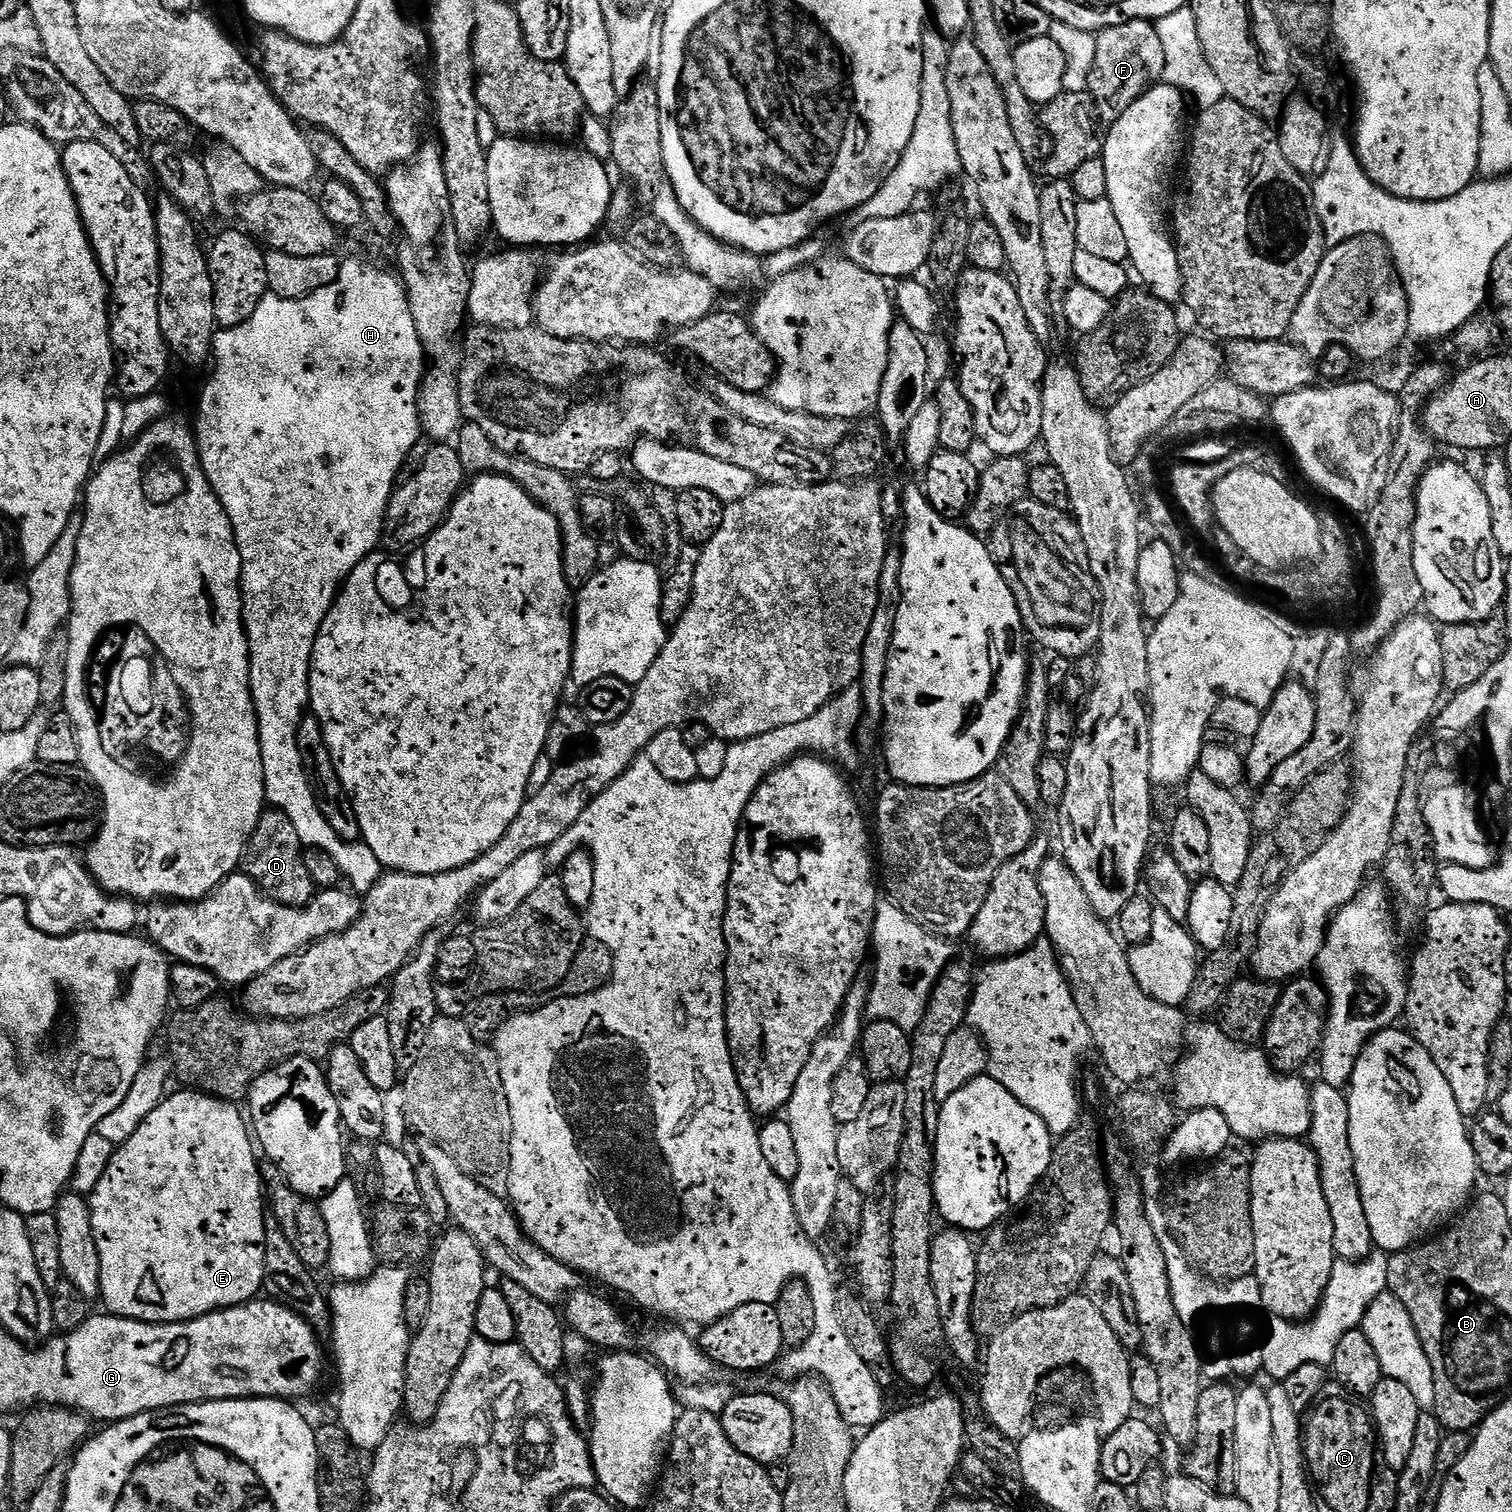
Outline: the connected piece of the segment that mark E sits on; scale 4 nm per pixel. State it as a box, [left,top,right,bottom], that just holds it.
[90,1090,266,1324]

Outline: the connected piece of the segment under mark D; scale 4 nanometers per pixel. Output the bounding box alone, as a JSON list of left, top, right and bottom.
[242,807,318,908]

